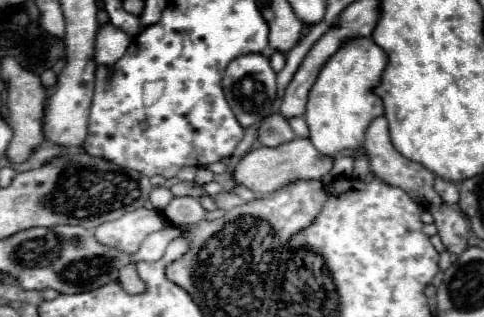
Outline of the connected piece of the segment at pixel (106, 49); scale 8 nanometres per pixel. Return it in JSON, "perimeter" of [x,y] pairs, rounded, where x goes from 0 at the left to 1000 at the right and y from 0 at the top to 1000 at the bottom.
{"perimeter":[[[213,73],[200,98],[196,192],[205,205],[229,205],[254,180],[267,142],[271,142],[271,117],[258,98],[250,98],[246,85],[233,85],[229,73]]]}

